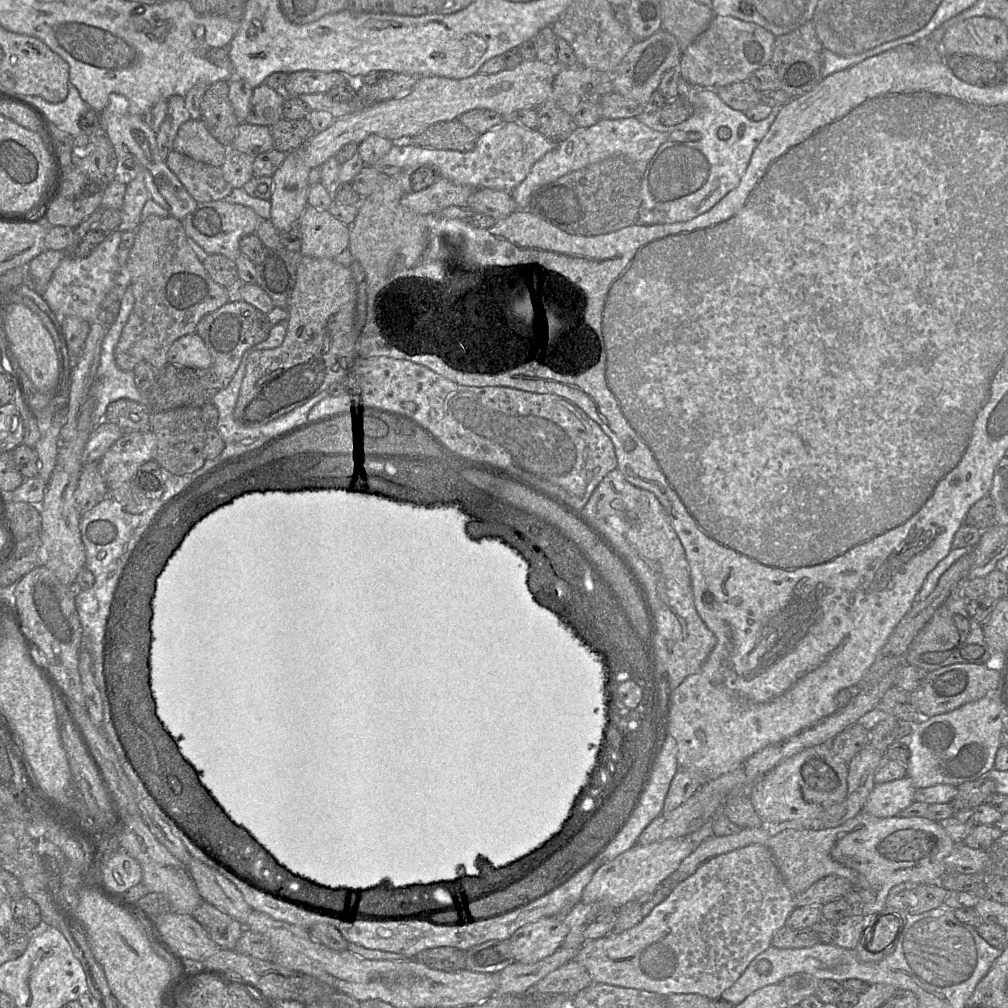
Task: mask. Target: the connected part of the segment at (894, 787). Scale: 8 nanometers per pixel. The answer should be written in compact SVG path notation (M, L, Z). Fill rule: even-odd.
M907 776L875 784L866 800L863 811L879 818L897 816L914 802L915 791L916 788Z

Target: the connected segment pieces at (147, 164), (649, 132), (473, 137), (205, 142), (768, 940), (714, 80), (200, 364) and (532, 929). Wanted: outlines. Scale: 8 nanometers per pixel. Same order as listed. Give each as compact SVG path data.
M111 93L109 99L108 105L102 111L102 132L114 146L121 171L125 168L126 159L133 159L137 162L141 166L141 173L150 198L166 209L171 217L182 221L196 208L198 203L160 155L156 142L157 132L147 125L144 116L134 115L128 111L129 104L125 96Z
M637 117L600 118L592 126L574 127L567 139L557 143L553 150L545 154L533 165L526 178L511 191L511 196L516 203L517 210L530 211L531 197L541 187L564 175L613 156L624 156L631 160L642 179L647 164L658 148L667 141L670 141L668 132L653 130L640 122Z
M455 119L432 124L410 141L427 148L468 152L474 149L478 138L478 134Z
M190 119L179 127L173 140L173 150L194 160L221 167L226 158L227 146L211 134L202 120Z
M752 844L703 863L634 927L620 934L585 940L575 961L586 968L593 983L641 989L661 996L699 994L713 1000L720 998L751 961L771 945L774 934L786 925L795 907L794 894L785 884L770 850L765 845Z
M715 15L707 29L682 51L680 75L694 87L711 89L747 81L754 71L771 63L775 39L771 32L757 24Z
M197 332L178 338L171 345L167 360L168 364L197 368L207 368L212 363L210 352Z
M543 917L519 928L508 940L514 962L533 964L562 945L569 927L562 917Z

